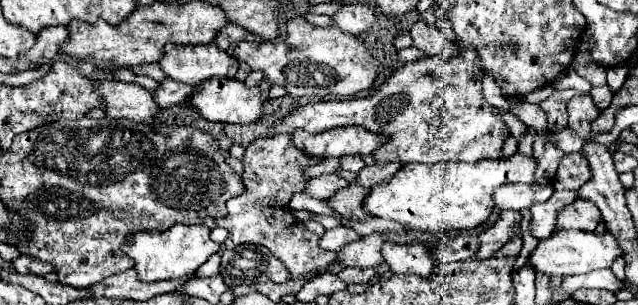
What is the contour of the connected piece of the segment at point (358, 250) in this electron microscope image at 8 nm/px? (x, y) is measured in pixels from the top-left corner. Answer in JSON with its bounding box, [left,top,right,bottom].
[338,233,384,267]

